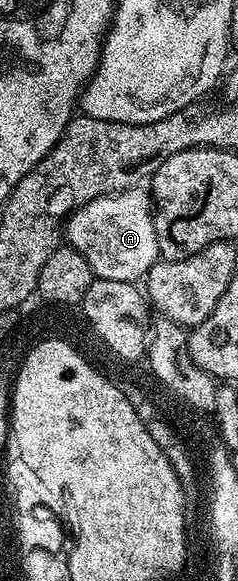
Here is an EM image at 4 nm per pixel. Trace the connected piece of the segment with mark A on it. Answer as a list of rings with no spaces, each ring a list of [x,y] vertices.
[[[133,186],[124,191],[94,198],[76,209],[66,221],[66,240],[90,262],[92,275],[111,280],[133,282],[147,277],[161,259],[158,225],[150,215],[150,192],[147,187]]]

